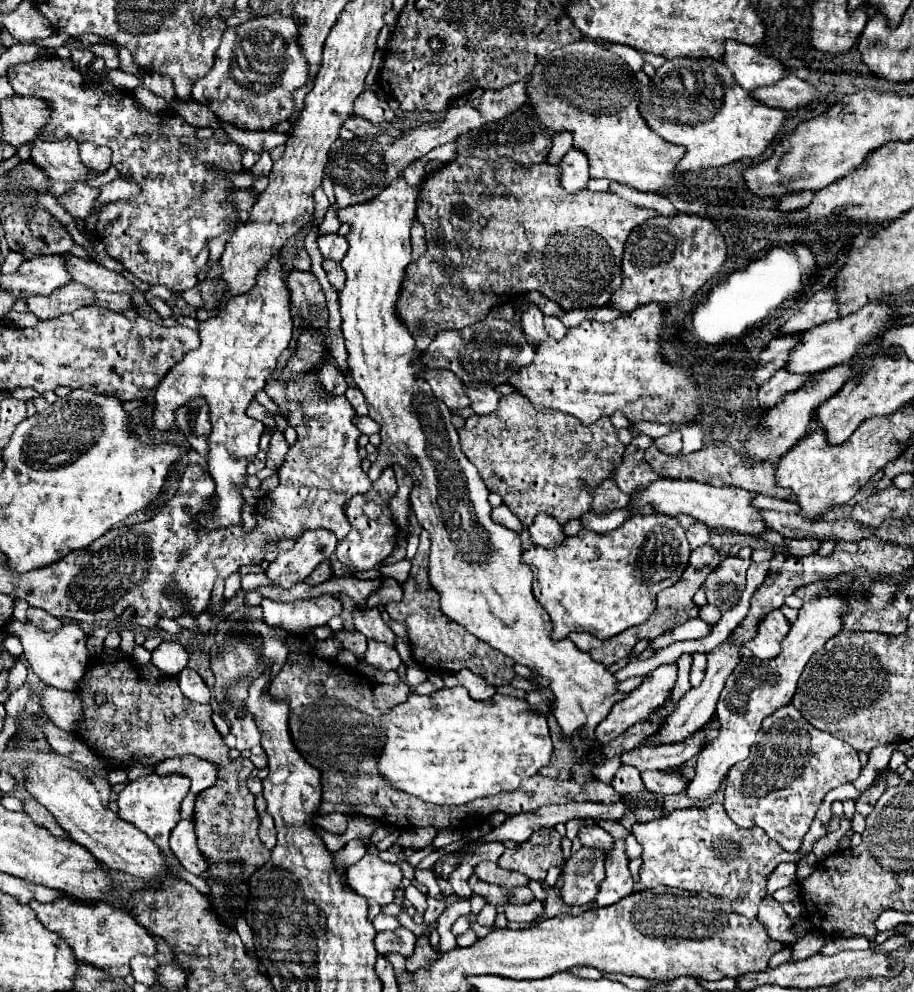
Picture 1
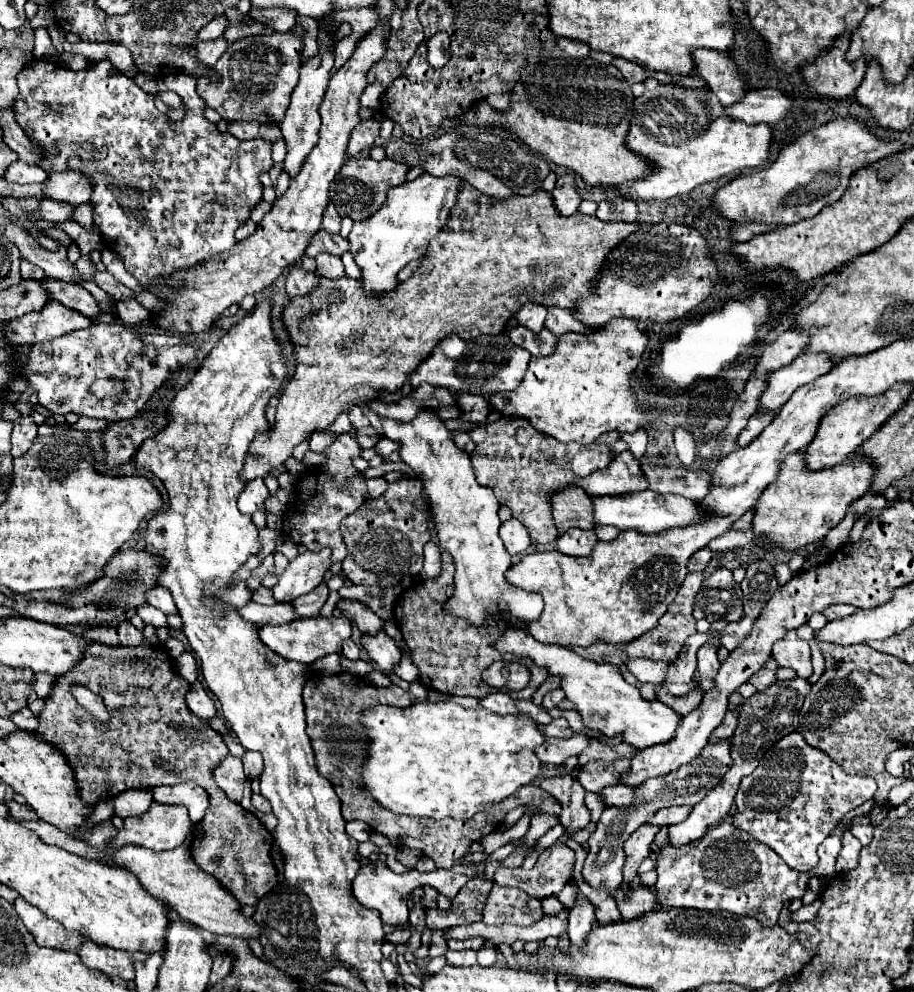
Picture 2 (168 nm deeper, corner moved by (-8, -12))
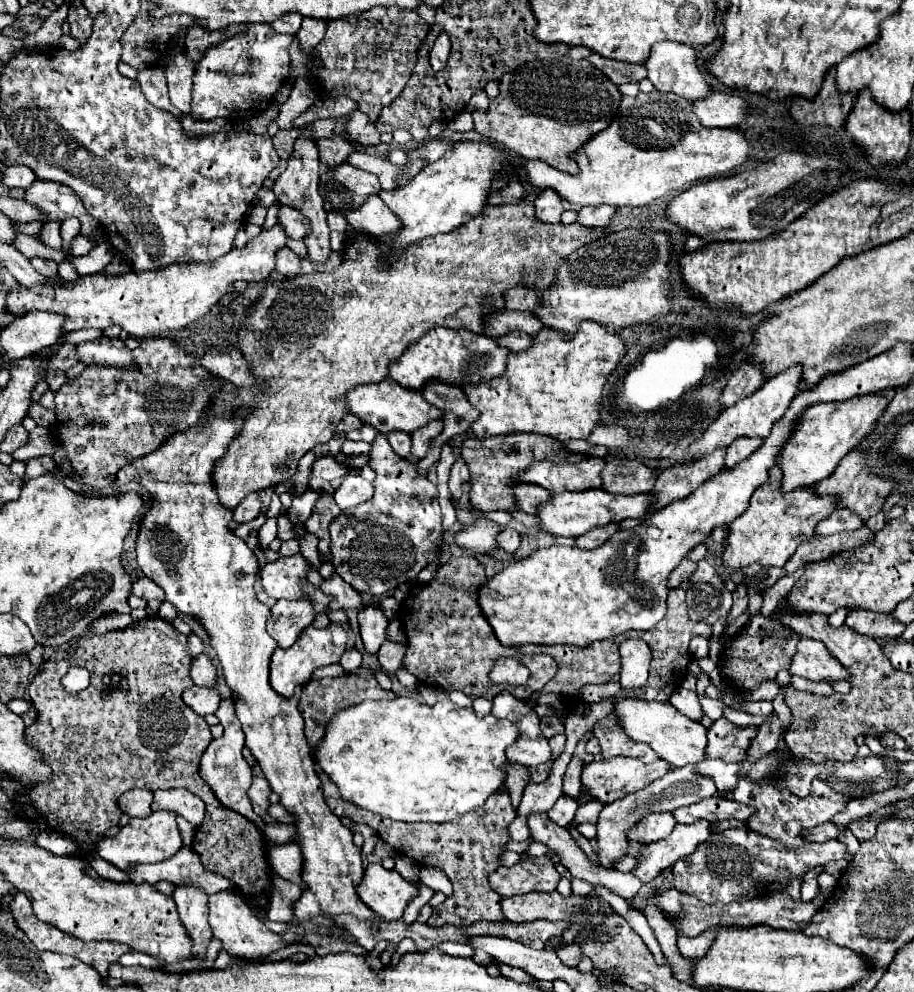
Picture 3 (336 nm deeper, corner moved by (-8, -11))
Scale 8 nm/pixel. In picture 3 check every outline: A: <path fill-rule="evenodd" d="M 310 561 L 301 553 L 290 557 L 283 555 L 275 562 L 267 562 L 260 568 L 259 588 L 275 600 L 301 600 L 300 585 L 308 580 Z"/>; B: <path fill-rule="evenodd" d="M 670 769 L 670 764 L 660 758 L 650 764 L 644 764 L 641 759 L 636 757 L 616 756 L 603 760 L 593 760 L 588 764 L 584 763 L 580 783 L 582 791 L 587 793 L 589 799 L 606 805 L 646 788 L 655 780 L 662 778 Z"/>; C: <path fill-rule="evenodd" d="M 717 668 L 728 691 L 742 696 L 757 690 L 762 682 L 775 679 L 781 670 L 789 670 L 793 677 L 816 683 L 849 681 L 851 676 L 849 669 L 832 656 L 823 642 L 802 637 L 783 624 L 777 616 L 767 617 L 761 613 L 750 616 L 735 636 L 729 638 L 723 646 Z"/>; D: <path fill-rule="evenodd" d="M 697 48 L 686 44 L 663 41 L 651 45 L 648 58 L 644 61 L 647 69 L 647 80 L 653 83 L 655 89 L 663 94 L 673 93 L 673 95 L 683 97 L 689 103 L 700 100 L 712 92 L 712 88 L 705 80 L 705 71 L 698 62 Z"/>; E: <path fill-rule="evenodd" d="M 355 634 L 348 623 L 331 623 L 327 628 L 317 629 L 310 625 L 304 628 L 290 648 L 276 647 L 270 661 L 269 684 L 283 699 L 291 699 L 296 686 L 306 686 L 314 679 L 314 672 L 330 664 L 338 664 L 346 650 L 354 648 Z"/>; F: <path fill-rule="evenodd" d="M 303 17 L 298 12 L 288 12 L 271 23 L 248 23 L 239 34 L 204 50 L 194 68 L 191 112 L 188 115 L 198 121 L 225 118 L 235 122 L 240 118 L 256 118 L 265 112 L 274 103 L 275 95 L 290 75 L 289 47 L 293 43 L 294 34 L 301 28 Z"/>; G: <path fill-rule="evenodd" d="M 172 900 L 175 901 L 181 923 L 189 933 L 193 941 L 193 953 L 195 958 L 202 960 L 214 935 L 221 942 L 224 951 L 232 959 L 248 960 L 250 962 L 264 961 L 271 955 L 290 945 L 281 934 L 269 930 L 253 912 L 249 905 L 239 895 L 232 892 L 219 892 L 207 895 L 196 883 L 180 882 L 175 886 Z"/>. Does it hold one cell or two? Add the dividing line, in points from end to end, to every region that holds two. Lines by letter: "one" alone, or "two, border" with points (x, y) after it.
A: one
B: one
C: two, border (801, 636), (798, 640), (796, 651), (791, 658), (789, 669)
D: one
E: one
F: two, border (270, 23), (277, 31), (293, 35)
G: two, border (208, 895), (207, 918), (212, 934)

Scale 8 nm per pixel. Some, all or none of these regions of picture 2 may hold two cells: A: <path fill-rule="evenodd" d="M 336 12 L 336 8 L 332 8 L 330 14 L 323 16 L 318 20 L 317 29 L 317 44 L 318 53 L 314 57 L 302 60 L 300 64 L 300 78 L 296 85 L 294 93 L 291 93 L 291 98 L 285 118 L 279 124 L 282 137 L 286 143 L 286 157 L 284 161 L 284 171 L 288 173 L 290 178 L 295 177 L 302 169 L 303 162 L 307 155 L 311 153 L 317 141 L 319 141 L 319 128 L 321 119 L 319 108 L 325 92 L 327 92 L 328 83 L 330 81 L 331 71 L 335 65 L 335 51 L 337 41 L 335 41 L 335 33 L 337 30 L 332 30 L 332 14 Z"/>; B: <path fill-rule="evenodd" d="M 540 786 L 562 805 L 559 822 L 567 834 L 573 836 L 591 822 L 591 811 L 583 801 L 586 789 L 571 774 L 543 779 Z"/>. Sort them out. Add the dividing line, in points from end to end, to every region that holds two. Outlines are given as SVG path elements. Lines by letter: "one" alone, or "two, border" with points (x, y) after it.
A: one
B: one

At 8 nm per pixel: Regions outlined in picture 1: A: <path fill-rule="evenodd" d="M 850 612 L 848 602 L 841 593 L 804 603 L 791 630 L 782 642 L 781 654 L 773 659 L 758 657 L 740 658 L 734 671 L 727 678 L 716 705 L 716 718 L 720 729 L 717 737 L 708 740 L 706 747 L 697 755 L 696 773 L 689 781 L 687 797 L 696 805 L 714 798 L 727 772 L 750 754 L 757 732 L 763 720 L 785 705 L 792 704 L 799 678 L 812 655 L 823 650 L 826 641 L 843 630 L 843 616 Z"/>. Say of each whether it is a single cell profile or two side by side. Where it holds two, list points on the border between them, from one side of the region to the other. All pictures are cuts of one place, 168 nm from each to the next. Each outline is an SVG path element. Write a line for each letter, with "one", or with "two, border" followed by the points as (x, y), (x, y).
A: one

